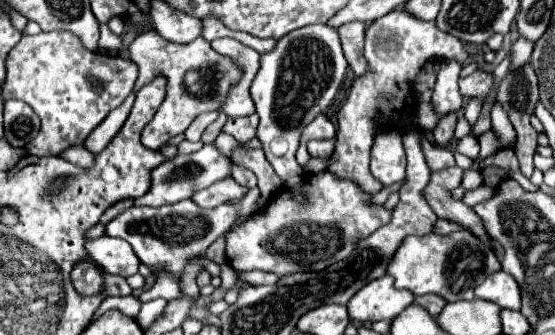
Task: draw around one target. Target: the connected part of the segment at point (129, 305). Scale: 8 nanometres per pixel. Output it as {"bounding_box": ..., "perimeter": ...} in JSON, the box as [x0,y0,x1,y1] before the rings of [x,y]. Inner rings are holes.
{"bounding_box":[93,295,141,319],"perimeter":[[[129,295],[129,297],[107,297],[103,303],[101,303],[101,309],[97,309],[97,313],[95,313],[95,317],[93,319],[97,319],[101,313],[105,313],[107,309],[119,309],[121,313],[125,313],[125,315],[129,315],[129,317],[137,317],[137,313],[139,313],[139,309],[141,309],[141,301],[139,301],[139,297],[135,297],[135,295]]]}

